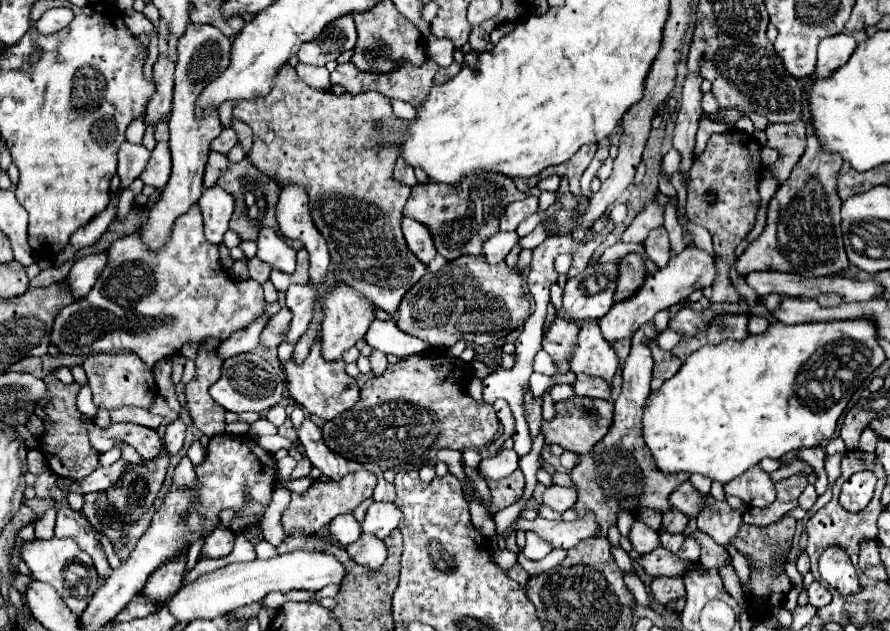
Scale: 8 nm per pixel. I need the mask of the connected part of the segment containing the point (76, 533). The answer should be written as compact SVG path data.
M59 506L57 508L57 522L55 522L55 536L77 538L81 550L85 550L93 558L93 564L99 572L99 578L103 580L103 576L109 570L109 562L107 562L107 556L105 556L99 540L95 538L95 530L91 528L91 524L87 522L87 518L81 512L71 510L69 506Z

